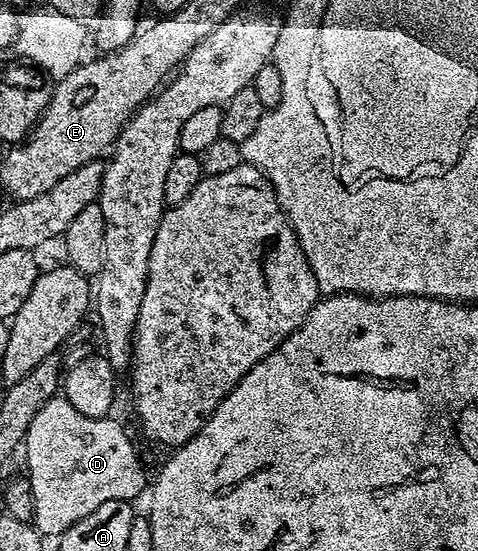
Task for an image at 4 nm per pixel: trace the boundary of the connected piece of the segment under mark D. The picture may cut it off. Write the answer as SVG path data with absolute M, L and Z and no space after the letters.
M63 396L50 399L46 408L34 416L23 449L28 450L26 477L34 492L34 525L41 535L65 534L82 516L90 516L94 508L106 504L106 500L132 502L143 490L145 493L150 474L148 478L131 436L114 419L82 416Z

